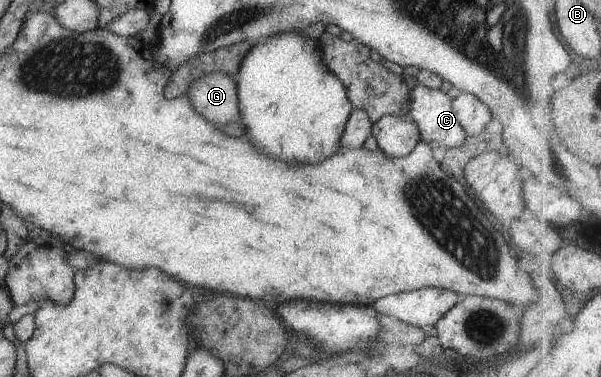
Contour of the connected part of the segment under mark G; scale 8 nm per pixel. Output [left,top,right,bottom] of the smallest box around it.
[186,74,240,127]

